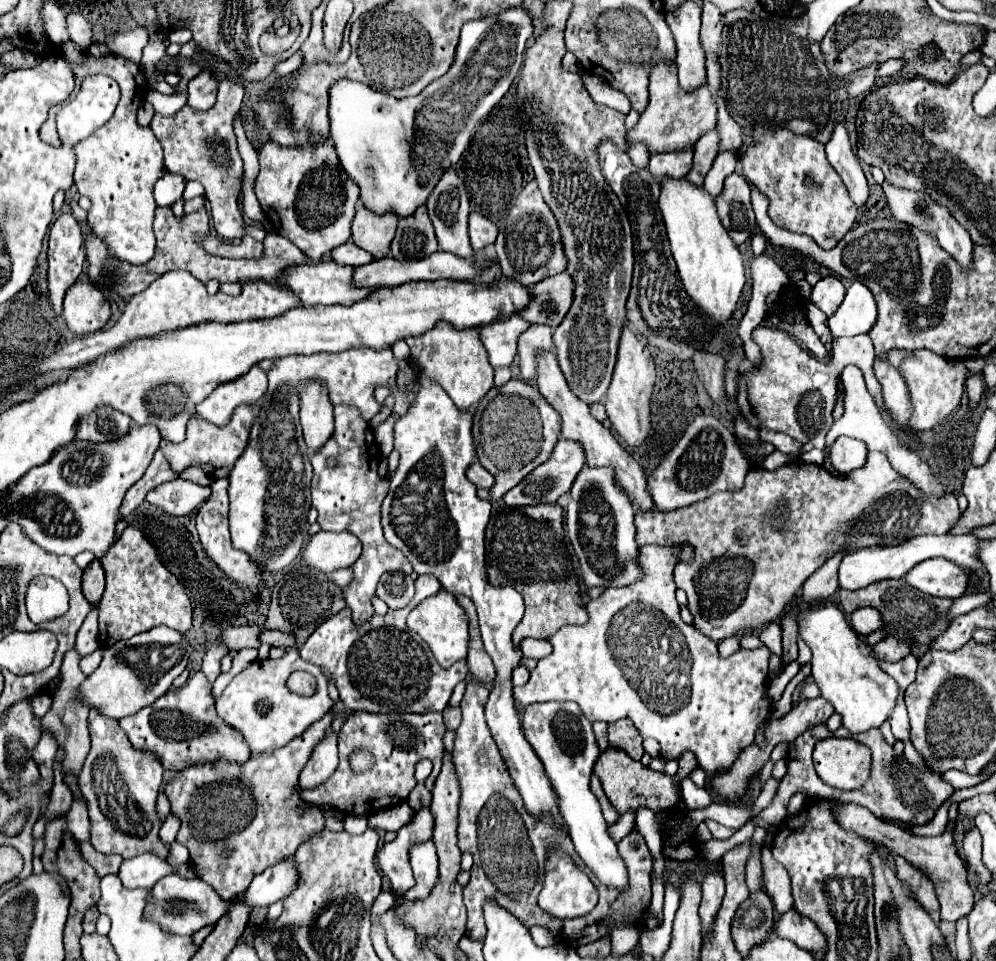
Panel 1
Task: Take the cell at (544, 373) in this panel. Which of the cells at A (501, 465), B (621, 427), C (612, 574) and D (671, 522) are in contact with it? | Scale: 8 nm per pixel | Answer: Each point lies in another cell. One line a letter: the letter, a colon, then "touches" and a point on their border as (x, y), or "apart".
A: touches (551, 405)
B: touches (617, 436)
C: touches (615, 483)
D: touches (645, 510)

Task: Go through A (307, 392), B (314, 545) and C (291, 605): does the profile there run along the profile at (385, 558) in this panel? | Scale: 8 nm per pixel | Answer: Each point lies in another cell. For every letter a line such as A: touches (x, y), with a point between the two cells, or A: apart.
A: touches (331, 434)
B: touches (353, 535)
C: touches (343, 598)

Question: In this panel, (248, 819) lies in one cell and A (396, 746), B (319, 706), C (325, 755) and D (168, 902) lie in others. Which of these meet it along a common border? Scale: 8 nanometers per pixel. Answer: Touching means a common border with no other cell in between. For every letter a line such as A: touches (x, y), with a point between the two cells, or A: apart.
A: touches (299, 795)
B: touches (293, 738)
C: touches (309, 756)
D: touches (214, 890)

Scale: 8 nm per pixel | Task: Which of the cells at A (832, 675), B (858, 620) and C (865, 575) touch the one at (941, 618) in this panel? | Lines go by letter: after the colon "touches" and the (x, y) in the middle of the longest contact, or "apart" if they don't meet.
A: touches (873, 654)
B: touches (875, 609)
C: touches (870, 583)

